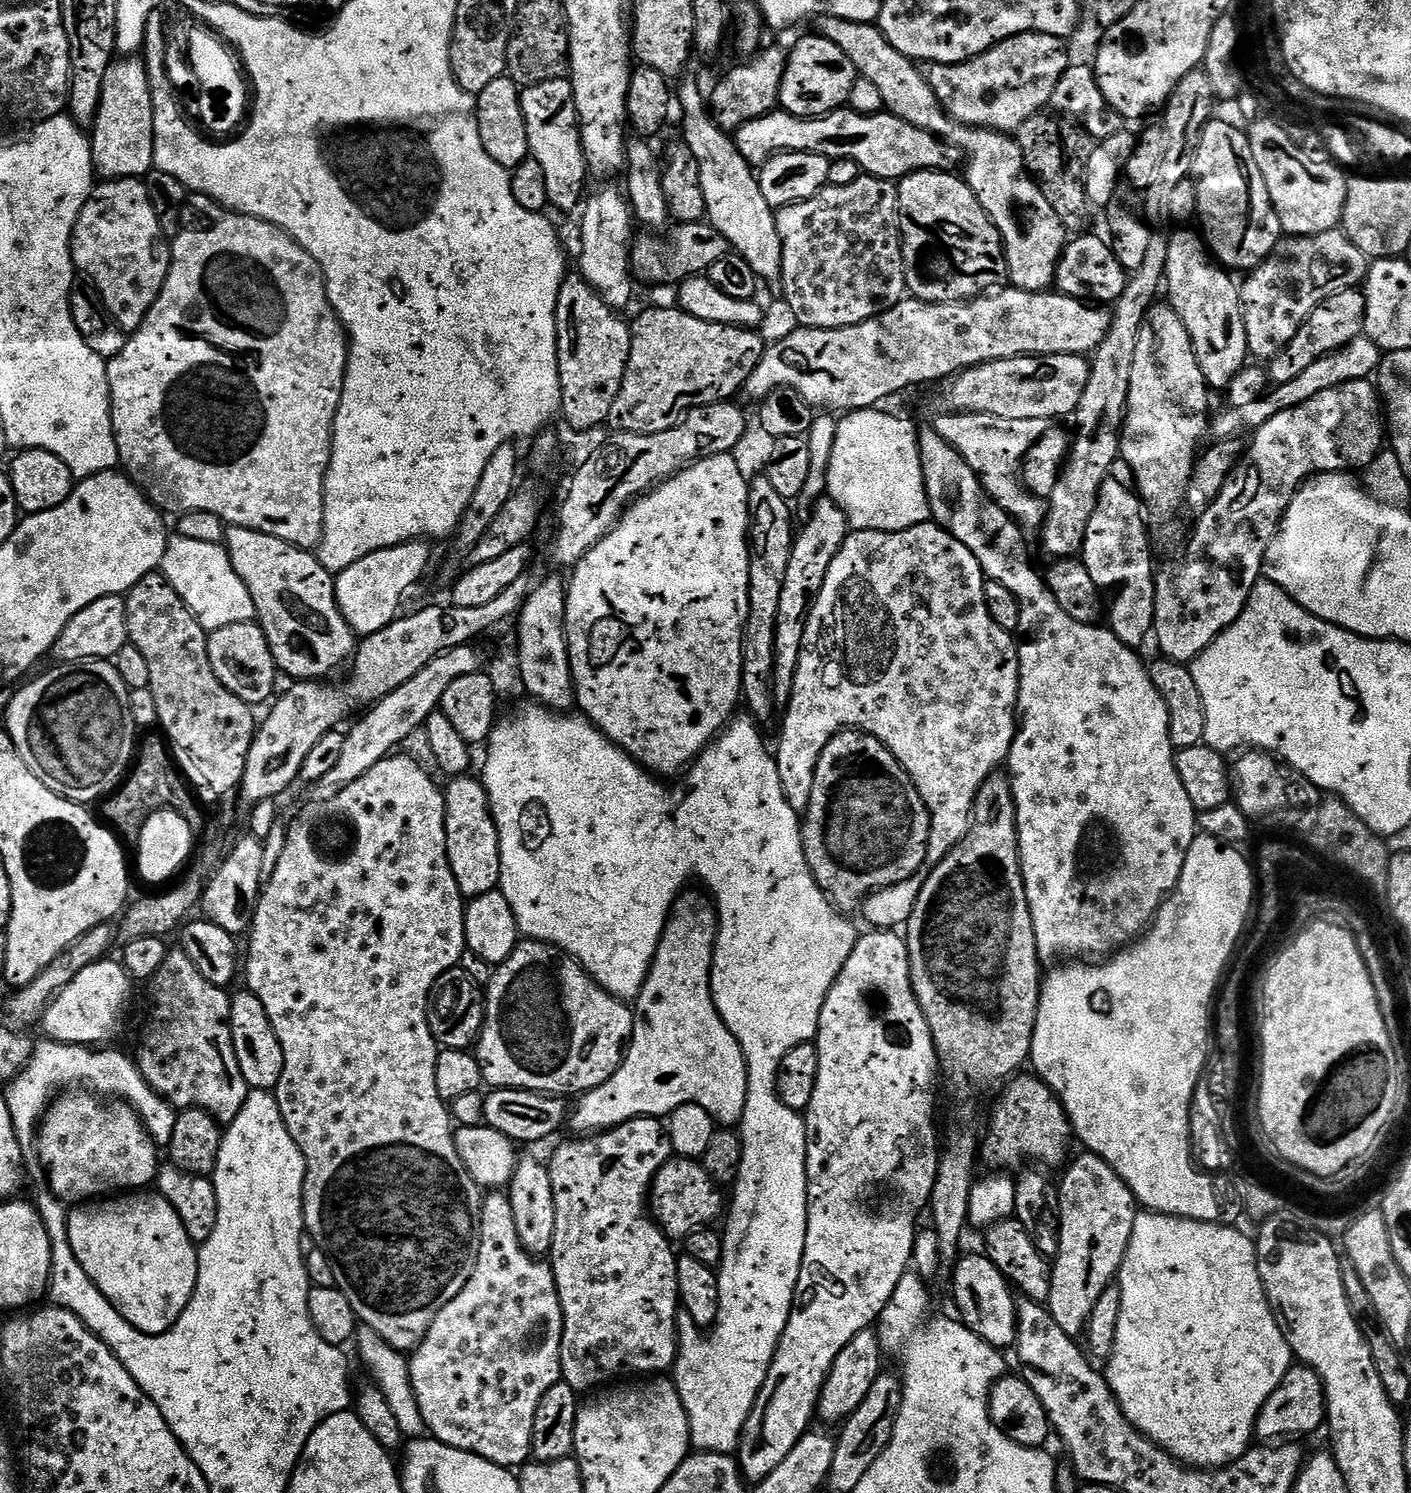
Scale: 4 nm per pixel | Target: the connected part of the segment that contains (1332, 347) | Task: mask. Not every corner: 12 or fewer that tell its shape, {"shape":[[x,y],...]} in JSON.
{"shape":[[1335,292],[1270,361],[1273,385],[1294,382],[1365,331],[1366,296]]}

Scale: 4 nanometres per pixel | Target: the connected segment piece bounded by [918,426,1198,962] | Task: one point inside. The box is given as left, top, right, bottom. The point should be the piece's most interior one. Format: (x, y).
(1104, 824)

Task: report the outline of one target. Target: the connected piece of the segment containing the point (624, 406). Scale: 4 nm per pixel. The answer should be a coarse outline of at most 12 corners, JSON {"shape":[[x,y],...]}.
{"shape":[[678,306],[631,321],[613,433],[658,434],[728,402],[759,331]]}

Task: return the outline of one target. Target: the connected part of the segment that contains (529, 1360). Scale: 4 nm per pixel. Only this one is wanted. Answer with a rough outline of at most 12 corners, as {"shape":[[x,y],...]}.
{"shape":[[507,1195],[408,1361],[424,1427],[509,1470],[561,1383],[562,1302]]}

